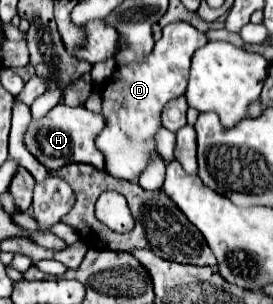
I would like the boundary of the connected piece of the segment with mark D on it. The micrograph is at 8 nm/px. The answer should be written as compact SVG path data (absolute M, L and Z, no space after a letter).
M171 22L163 28L161 40L155 42L155 48L141 62L117 66L101 94L101 114L105 118L105 128L95 140L97 148L105 156L107 174L129 182L139 182L141 172L151 164L153 156L157 156L155 134L161 128L163 106L185 94L191 56L205 44L205 34L201 34L191 24Z

